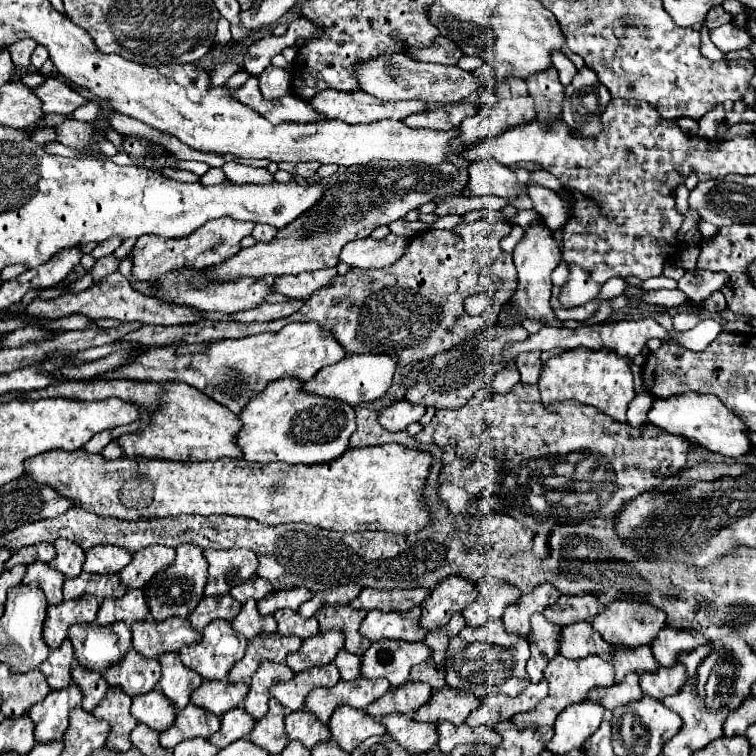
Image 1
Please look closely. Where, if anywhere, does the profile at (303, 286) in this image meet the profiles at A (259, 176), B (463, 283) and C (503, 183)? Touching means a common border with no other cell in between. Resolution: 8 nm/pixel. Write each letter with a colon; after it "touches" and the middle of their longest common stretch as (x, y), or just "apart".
A: apart
B: touches (321, 286)
C: apart

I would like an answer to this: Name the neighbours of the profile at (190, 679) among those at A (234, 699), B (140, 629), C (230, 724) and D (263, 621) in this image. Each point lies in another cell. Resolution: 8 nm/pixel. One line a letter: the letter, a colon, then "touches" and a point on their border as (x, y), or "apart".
A: touches (195, 690)
B: touches (167, 652)
C: apart
D: apart

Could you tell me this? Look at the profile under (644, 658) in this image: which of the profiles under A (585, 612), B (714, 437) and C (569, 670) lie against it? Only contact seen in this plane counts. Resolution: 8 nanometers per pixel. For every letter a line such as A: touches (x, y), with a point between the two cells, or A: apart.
A: apart
B: apart
C: touches (607, 660)

